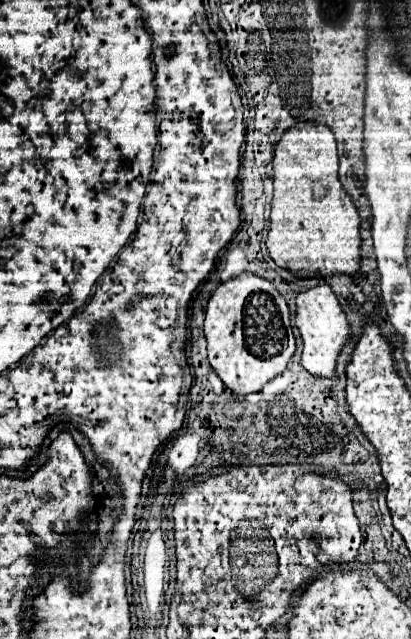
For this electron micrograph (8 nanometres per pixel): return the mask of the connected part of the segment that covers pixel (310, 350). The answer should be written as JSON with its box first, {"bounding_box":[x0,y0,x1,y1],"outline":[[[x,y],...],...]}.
{"bounding_box":[296,285,350,379],"outline":[[[318,285],[314,289],[308,289],[298,295],[296,299],[298,311],[296,311],[296,327],[300,329],[304,351],[300,357],[300,365],[314,377],[324,379],[336,379],[336,359],[342,351],[342,347],[350,339],[350,325],[346,319],[346,313],[342,311],[338,297],[332,293],[328,285]]]}

